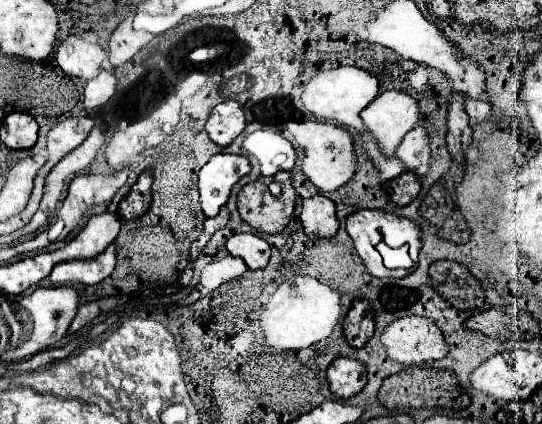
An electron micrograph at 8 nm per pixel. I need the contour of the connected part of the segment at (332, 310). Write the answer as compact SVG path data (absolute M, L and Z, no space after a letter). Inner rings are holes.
M297 275L287 279L271 295L269 305L261 315L267 345L277 347L281 351L289 351L289 349L305 349L321 339L327 339L341 315L339 301L341 301L341 293L315 277Z

